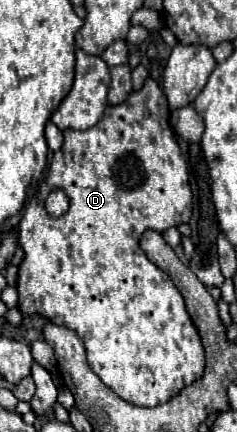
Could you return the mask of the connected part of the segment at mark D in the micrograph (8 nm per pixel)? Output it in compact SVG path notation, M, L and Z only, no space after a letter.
M147 78L145 86L139 92L133 92L123 104L107 106L103 120L99 120L99 124L95 124L93 128L83 130L83 132L81 130L65 130L63 134L65 134L65 142L63 142L61 150L57 150L53 154L53 162L51 162L51 168L49 168L49 174L47 174L47 182L41 184L39 196L47 196L53 188L61 188L67 194L67 198L71 200L71 204L69 204L69 212L59 216L59 218L51 218L47 214L45 206L39 206L39 210L37 210L35 204L29 204L23 212L23 218L19 222L19 244L25 250L25 258L19 266L19 280L17 280L19 310L23 314L39 312L55 324L67 326L71 330L81 330L81 340L83 340L85 350L87 350L87 362L89 362L91 370L103 380L105 386L109 386L119 398L123 396L125 402L131 402L135 406L147 406L147 408L159 406L159 404L167 402L169 398L173 398L179 390L183 390L191 382L199 380L203 376L203 368L205 368L203 346L201 346L199 334L195 332L195 326L191 324L191 318L187 316L183 296L179 294L175 284L171 284L171 278L165 272L161 272L155 264L151 264L147 260L147 256L139 256L139 238L145 230L163 232L171 226L179 226L181 222L189 222L189 218L191 218L193 196L191 196L191 188L189 188L189 172L187 172L187 164L181 156L179 144L175 140L173 128L169 126L167 100L163 100L163 92L157 86L157 82Z

